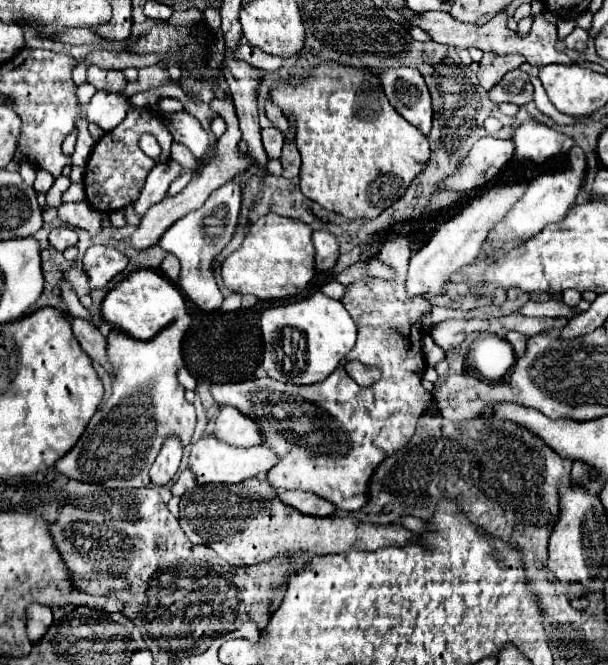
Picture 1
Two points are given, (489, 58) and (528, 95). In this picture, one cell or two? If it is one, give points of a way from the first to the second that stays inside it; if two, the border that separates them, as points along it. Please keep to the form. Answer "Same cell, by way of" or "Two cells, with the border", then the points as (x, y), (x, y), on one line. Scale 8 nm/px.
Two cells, with the border (489, 92), (492, 90), (492, 87), (501, 82), (501, 80), (510, 71), (515, 71), (516, 69), (520, 68)

